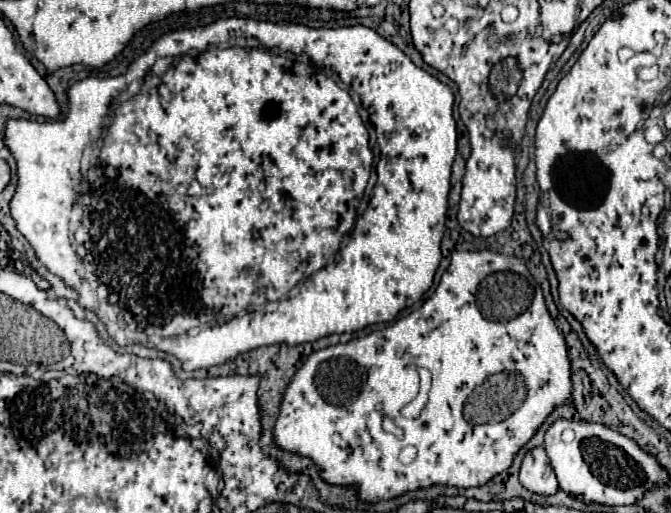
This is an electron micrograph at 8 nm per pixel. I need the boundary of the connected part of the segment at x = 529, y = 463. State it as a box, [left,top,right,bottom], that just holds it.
[520,446,560,496]

